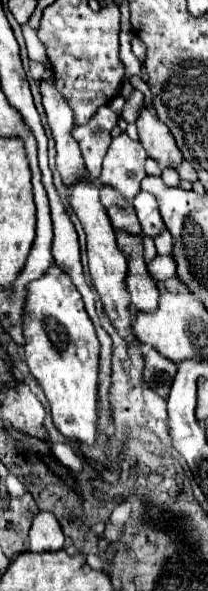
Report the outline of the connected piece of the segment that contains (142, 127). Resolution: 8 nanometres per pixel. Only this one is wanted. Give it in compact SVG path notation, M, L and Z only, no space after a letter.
M141 109L141 115L137 119L137 129L143 149L151 159L159 163L161 169L177 169L181 165L183 155L177 149L173 135L151 109Z

